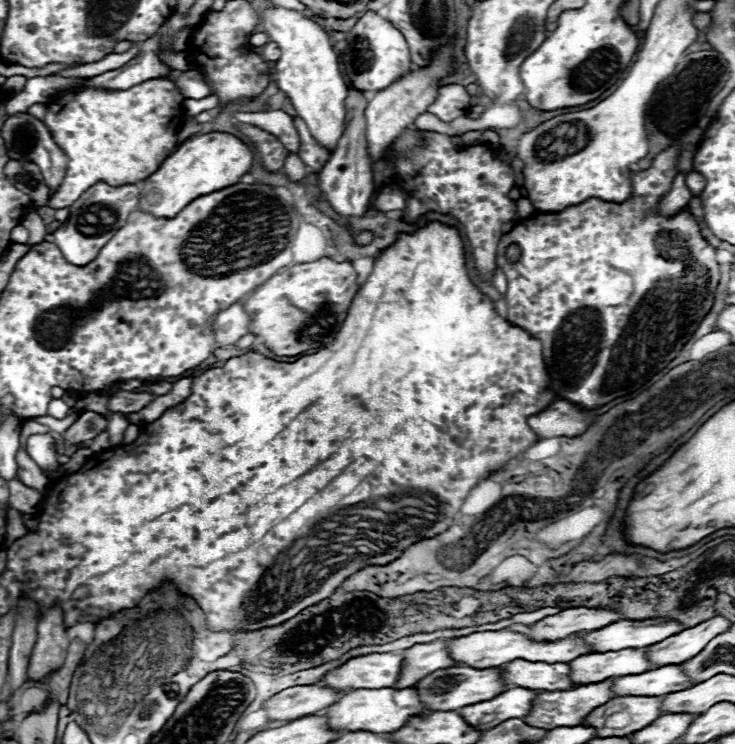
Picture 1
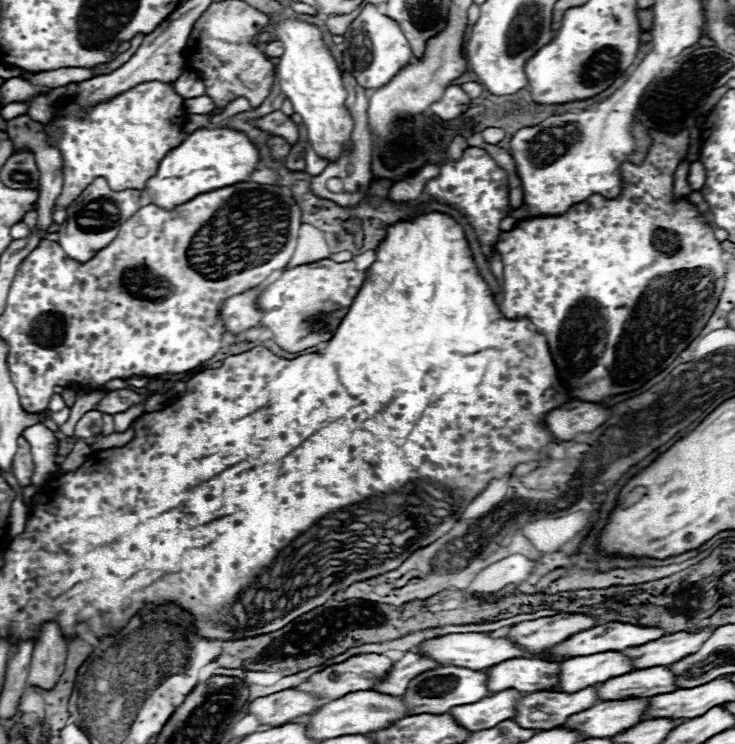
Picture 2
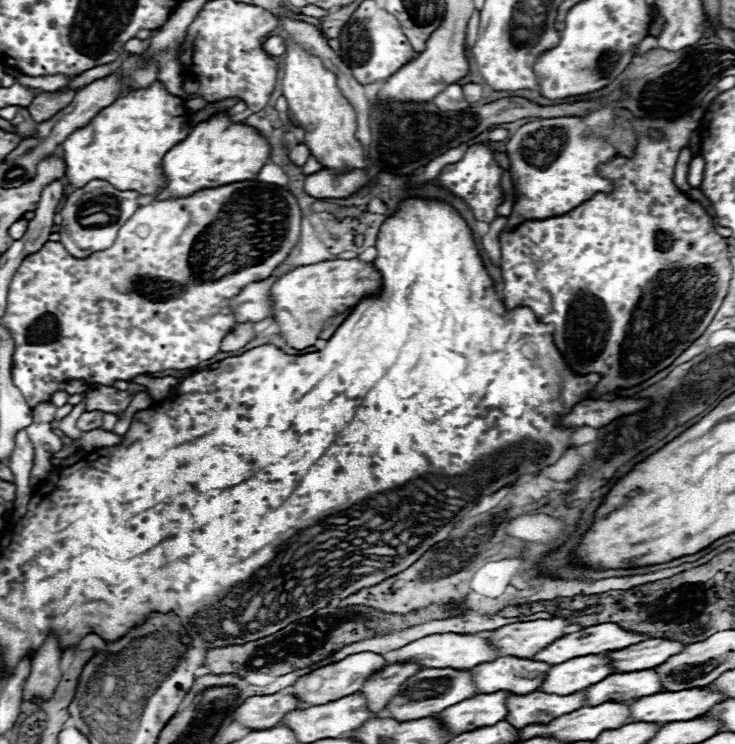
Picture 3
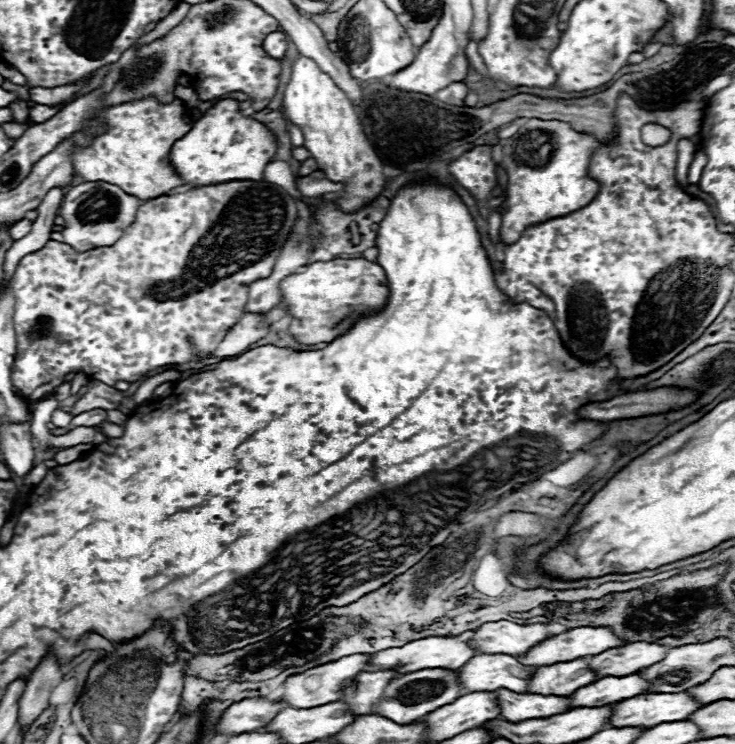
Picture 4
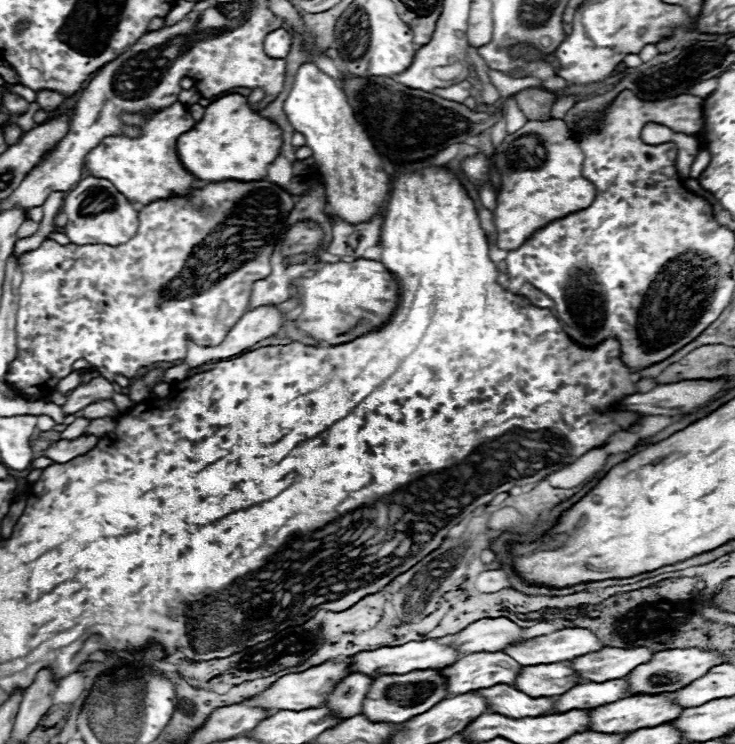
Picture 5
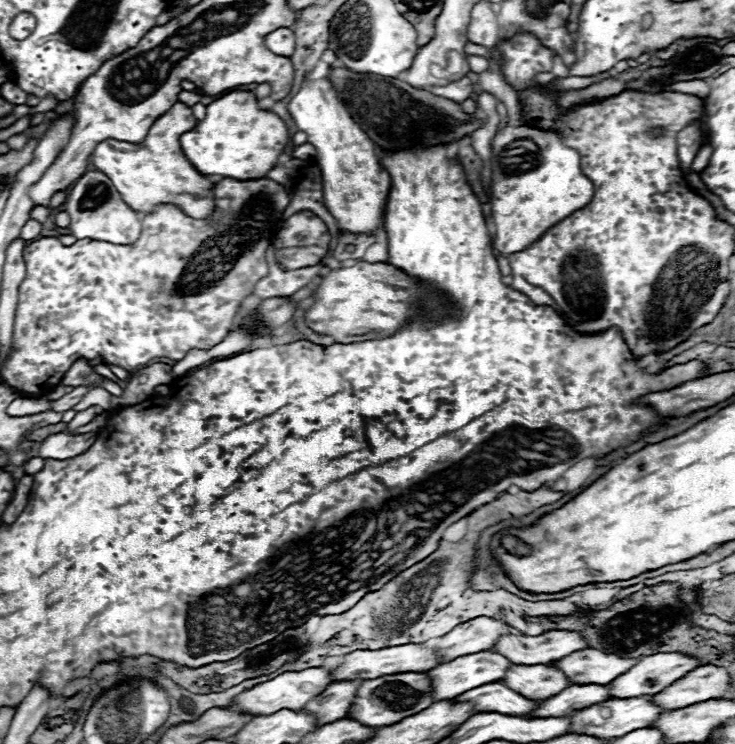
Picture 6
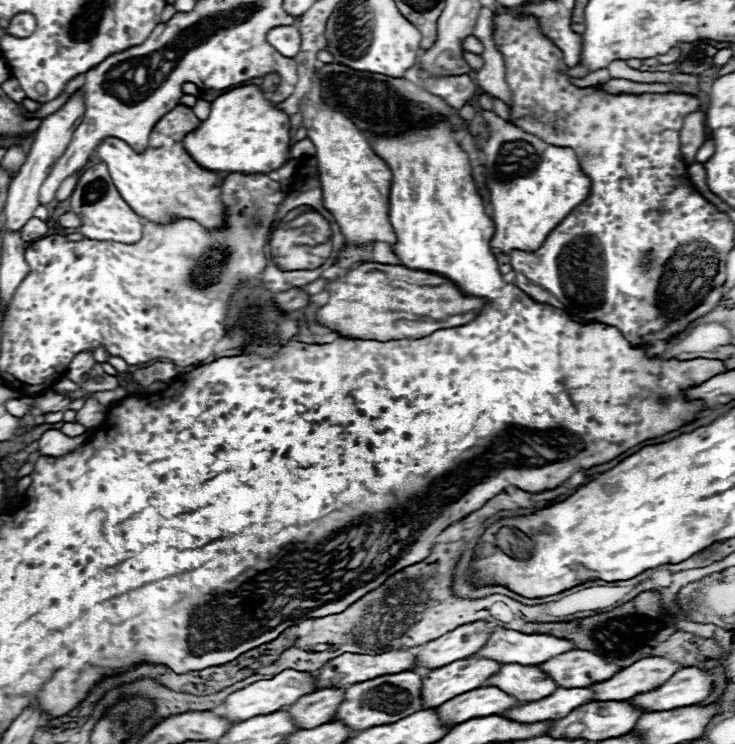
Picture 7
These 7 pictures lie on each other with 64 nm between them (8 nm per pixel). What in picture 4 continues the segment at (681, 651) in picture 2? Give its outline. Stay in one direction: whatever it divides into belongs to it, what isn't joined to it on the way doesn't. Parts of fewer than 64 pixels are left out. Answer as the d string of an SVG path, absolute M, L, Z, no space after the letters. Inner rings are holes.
M634 642L620 648L608 648L596 656L590 656L588 666L598 678L628 676L628 674L638 672L640 668L656 664L658 660L666 656L668 650L670 648L658 646L658 644Z

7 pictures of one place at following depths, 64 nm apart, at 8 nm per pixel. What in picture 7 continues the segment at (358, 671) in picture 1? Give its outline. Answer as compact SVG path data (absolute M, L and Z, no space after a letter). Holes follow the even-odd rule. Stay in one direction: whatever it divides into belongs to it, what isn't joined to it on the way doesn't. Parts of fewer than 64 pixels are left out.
M282 670L280 674L276 674L274 678L270 680L260 680L260 682L254 682L242 690L236 690L232 692L224 704L220 706L218 714L220 716L226 716L228 720L234 720L234 722L242 722L242 720L248 720L252 716L264 716L264 714L272 714L276 710L280 710L282 706L288 706L288 704L294 704L300 696L306 696L314 692L312 688L312 674L310 672L298 672L298 670Z

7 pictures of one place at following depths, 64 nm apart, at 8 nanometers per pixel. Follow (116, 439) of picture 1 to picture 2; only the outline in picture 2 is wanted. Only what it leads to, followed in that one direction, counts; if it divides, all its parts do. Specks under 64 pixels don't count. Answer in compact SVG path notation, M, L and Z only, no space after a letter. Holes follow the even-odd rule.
M144 402L130 406L126 412L114 414L114 430L116 430L116 432L126 432L126 430L130 428L130 424L132 424L142 412L144 412Z

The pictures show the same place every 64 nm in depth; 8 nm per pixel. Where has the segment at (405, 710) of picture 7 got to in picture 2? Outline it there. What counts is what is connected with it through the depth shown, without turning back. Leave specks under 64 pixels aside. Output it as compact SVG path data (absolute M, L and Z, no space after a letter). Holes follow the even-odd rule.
M438 666L432 670L422 672L414 680L410 680L406 692L402 694L402 700L408 706L408 716L412 714L444 714L454 706L460 704L470 704L476 702L484 696L488 696L486 690L486 674L484 672L474 672L468 668L458 668L458 666Z

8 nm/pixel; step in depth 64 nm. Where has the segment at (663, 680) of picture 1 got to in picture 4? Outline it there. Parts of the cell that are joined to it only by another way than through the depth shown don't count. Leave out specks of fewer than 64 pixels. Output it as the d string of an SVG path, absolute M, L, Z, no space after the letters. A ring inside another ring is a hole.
M630 674L622 678L608 676L572 692L570 708L574 706L582 708L582 704L614 704L646 692L648 692L648 682L642 680L638 674Z

